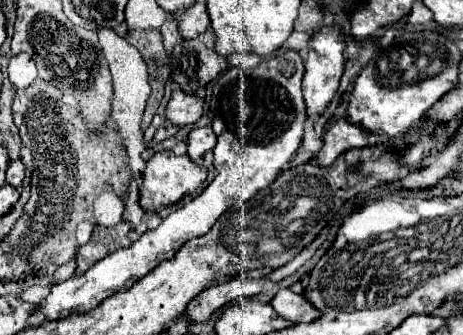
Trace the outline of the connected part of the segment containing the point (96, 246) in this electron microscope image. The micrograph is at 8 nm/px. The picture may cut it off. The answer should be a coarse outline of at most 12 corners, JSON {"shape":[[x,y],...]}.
{"shape":[[130,224],[98,226],[78,250],[78,274],[118,248],[128,248]]}

